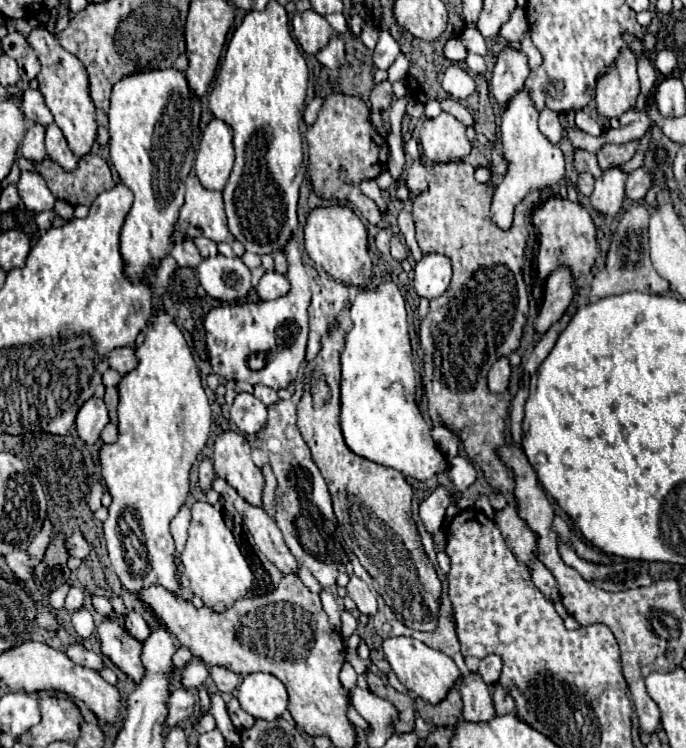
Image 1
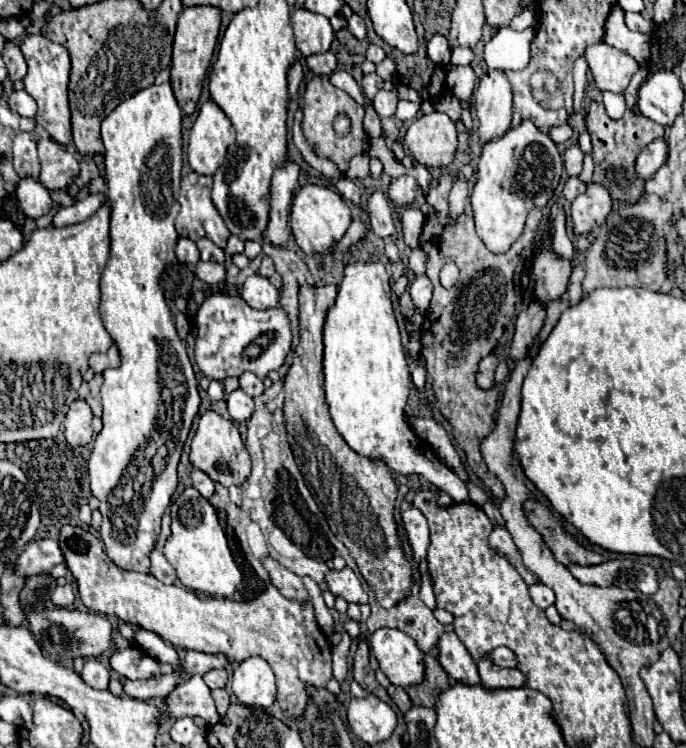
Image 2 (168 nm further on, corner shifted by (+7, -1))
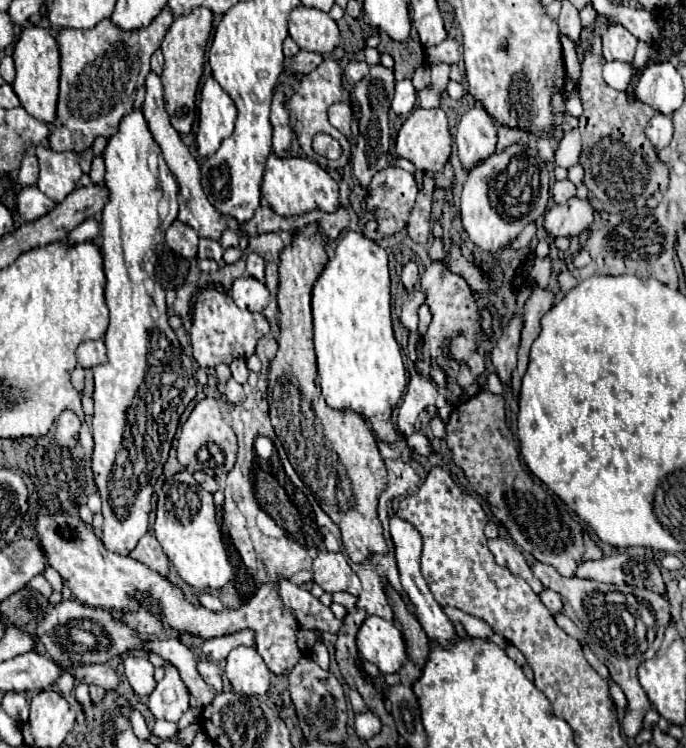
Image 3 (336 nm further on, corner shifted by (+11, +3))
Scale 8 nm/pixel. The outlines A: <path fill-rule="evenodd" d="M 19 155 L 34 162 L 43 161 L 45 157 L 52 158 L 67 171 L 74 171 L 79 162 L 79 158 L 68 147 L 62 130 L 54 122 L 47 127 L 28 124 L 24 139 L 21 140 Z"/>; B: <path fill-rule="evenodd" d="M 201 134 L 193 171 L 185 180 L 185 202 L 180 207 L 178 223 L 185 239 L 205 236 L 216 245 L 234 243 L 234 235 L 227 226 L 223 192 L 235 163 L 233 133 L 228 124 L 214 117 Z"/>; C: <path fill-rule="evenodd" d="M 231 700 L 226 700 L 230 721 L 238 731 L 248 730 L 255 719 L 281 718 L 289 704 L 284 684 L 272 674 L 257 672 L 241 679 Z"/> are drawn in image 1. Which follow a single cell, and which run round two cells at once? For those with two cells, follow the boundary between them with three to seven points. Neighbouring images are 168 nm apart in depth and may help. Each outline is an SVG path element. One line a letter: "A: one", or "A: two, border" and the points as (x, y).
A: two, border (45, 127), (44, 147), (47, 156)
B: two, border (192, 171), (204, 188), (216, 190), (220, 193)
C: two, border (234, 695), (239, 706), (254, 719)

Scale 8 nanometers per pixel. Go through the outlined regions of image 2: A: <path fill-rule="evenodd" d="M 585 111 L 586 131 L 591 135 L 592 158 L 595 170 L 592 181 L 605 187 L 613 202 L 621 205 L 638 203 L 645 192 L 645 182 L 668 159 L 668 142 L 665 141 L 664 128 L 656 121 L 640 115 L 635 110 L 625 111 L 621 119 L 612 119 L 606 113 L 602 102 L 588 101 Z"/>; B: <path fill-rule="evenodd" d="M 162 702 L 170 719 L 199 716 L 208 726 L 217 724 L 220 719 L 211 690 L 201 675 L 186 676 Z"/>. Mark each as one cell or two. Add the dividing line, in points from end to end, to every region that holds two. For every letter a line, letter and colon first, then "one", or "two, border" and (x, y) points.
A: two, border (662, 136), (652, 140), (636, 157), (634, 168), (636, 174), (644, 182)
B: one

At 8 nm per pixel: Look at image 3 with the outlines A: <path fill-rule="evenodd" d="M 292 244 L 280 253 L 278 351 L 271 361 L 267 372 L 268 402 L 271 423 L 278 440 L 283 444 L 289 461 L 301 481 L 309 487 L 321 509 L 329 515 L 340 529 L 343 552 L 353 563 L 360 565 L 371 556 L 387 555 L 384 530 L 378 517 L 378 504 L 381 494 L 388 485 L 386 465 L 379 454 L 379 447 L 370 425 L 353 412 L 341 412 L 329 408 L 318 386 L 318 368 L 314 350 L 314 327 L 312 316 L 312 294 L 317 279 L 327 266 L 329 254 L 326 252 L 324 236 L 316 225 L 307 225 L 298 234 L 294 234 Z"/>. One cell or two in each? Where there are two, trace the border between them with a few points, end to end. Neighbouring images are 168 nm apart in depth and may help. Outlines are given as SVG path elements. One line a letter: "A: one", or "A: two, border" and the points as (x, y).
A: one

